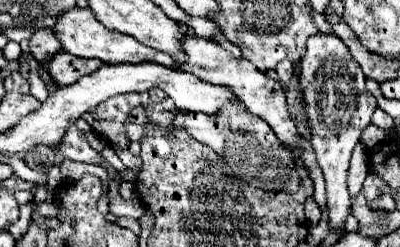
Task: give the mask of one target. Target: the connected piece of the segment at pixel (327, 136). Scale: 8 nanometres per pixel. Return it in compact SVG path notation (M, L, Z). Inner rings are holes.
M315 33L307 39L307 51L301 59L301 87L303 97L309 105L309 123L311 123L311 143L317 153L317 161L323 169L323 177L327 183L327 207L329 207L329 227L337 227L343 231L345 217L351 213L351 197L347 191L347 169L349 159L355 149L355 145L361 139L363 129L371 123L371 115L377 109L375 97L367 91L365 75L361 73L361 67L357 61L353 61L353 55L347 51L347 45L333 33Z

